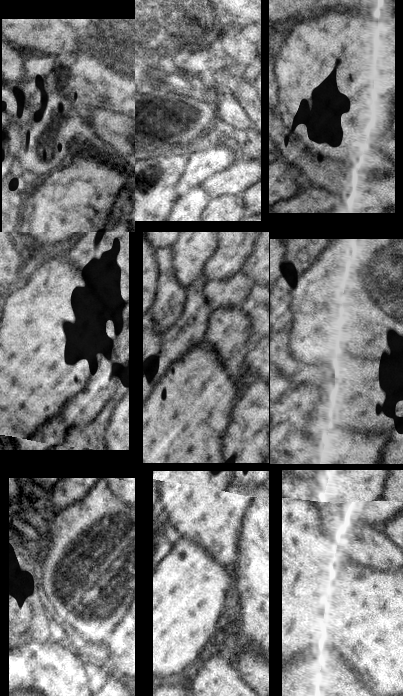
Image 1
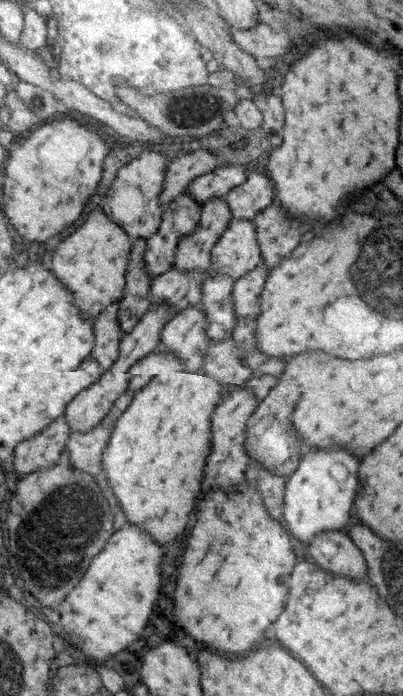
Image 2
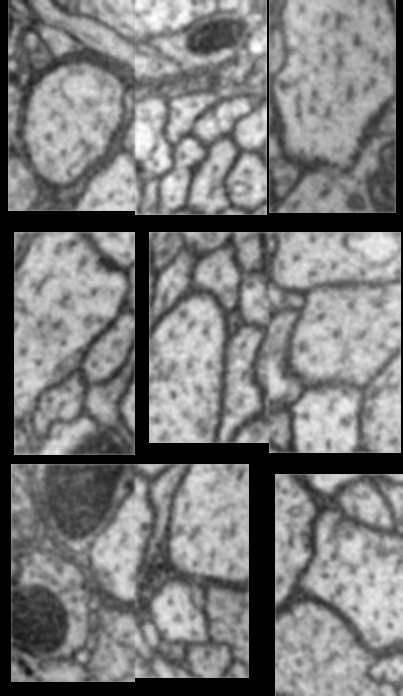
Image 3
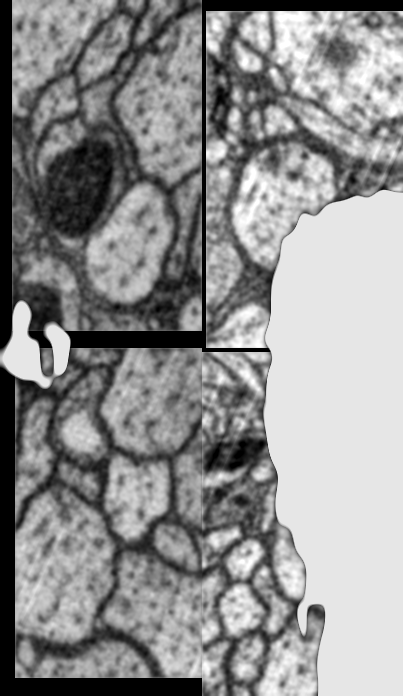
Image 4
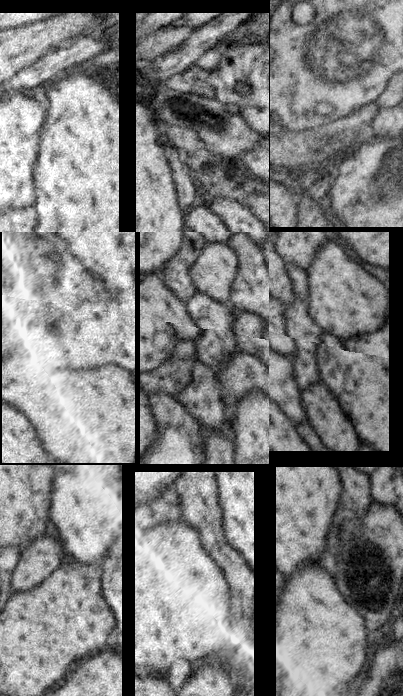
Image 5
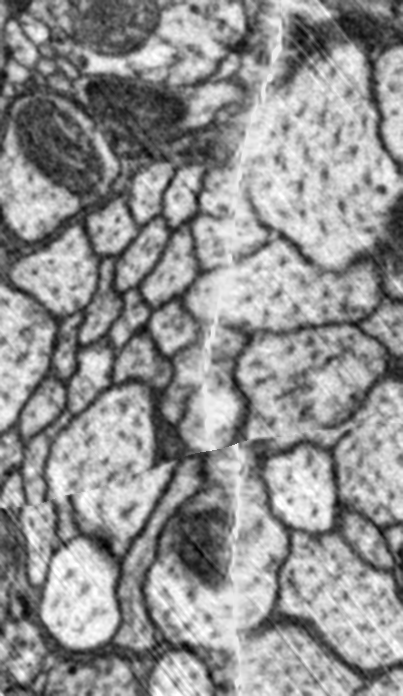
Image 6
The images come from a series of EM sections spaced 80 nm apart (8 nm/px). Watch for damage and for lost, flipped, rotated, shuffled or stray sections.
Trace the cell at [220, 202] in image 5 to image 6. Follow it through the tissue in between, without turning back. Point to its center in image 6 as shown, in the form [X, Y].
[179, 204]

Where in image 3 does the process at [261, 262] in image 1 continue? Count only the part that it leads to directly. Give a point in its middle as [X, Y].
[250, 181]

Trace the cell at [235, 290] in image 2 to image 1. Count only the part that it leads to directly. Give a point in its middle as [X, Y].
[278, 319]

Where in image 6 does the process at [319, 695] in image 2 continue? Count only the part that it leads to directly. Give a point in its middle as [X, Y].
[285, 675]

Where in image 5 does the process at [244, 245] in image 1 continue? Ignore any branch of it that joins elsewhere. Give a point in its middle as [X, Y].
[254, 290]

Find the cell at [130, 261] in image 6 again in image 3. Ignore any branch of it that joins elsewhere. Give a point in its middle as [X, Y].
[172, 187]

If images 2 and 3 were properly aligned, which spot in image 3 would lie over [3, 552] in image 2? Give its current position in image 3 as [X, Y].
[30, 498]

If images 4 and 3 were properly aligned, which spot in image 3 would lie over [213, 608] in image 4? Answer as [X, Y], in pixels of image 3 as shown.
[219, 186]

